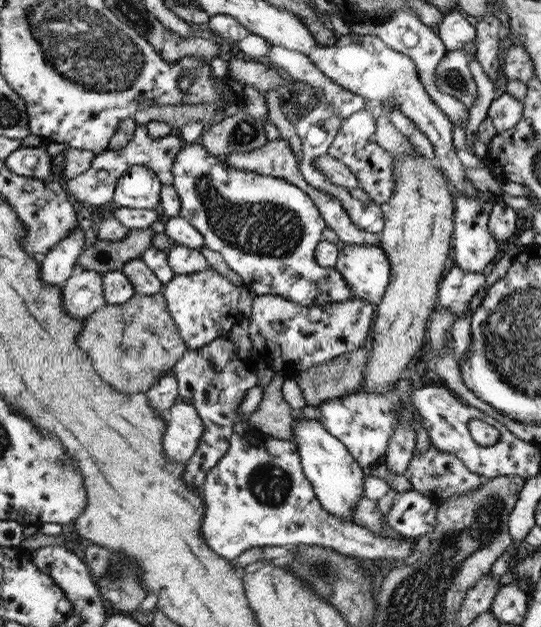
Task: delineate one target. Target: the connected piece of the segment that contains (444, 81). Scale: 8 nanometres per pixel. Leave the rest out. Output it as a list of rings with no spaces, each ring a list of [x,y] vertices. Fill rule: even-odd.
[[[465,49],[448,51],[437,65],[436,85],[470,109],[477,98],[477,84],[469,71],[468,52]]]

